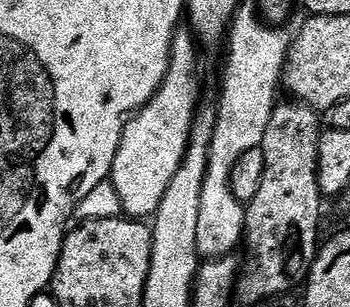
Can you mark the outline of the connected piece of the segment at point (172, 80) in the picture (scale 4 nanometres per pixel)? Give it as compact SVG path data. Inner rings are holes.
M179 31L175 34L171 44L171 66L161 87L155 92L155 98L124 124L119 150L111 168L109 180L113 183L113 187L117 187L117 195L121 195L121 207L124 214L131 219L154 218L157 207L161 207L161 199L165 195L165 190L169 188L169 183L173 183L173 175L177 175L177 167L181 167L181 163L185 159L195 114L201 108L201 102L199 102L199 53L195 50L197 41L190 32L187 32L188 34L183 32Z

